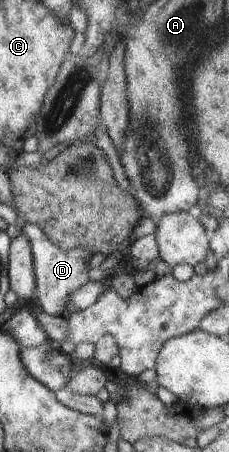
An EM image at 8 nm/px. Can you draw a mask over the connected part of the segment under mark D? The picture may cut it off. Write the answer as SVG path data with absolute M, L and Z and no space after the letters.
M26 224L20 232L29 241L34 274L34 302L45 314L67 316L68 318L71 314L64 312L67 297L74 290L89 282L87 260L92 254L83 247L73 247L69 250L60 249L37 225Z

